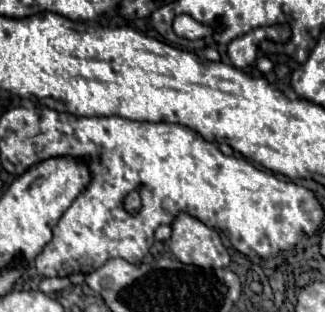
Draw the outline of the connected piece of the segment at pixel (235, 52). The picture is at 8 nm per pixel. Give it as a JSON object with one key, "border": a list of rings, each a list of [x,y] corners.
{"border":[[[254,31],[234,39],[228,45],[228,57],[230,57],[232,65],[238,67],[238,69],[252,65],[254,59],[256,59],[256,53],[258,53],[258,37],[256,37]]]}

